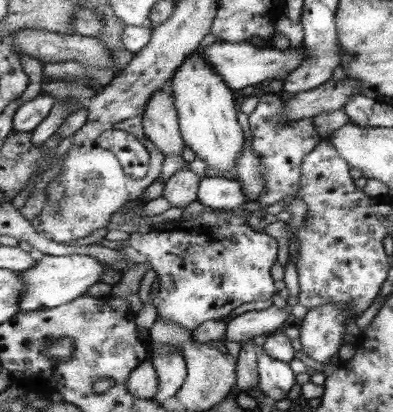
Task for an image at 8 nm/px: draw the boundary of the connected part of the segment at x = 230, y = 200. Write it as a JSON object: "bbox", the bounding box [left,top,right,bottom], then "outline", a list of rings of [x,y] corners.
{"bbox":[197,178,245,210],"outline":[[[207,178],[200,180],[197,201],[206,207],[219,210],[233,210],[241,204],[245,204],[241,184],[236,180],[227,178]]]}

